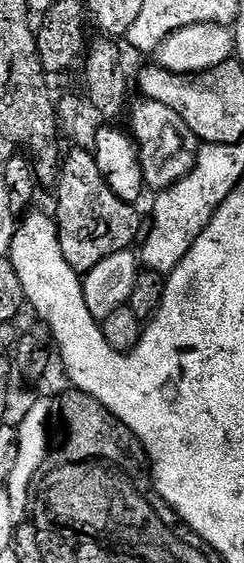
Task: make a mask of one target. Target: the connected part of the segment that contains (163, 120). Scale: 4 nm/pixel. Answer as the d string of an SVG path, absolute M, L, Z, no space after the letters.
M143 98L134 106L135 103L129 110L129 133L139 147L143 185L151 192L168 190L191 171L201 143L189 128L189 124L185 124L185 120L181 120L181 116L173 112L173 108L165 108L165 104L157 104L157 100L152 98Z

